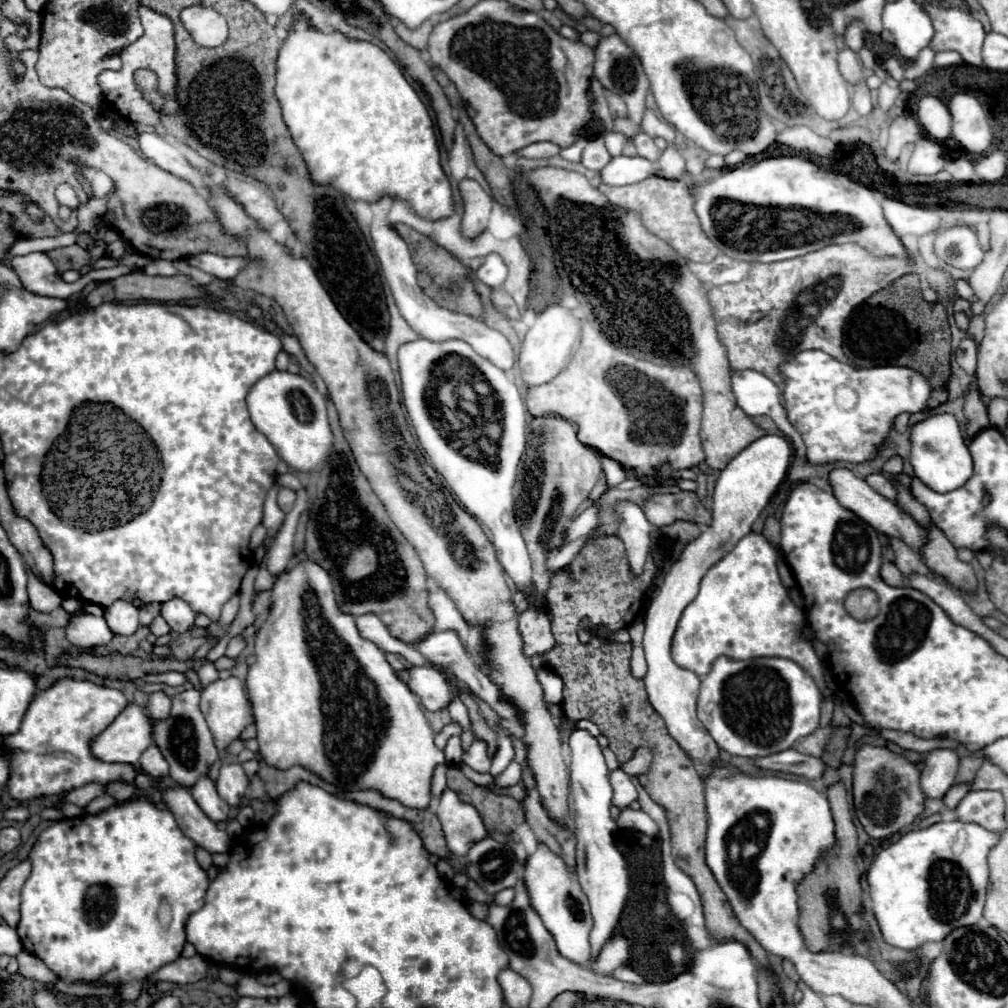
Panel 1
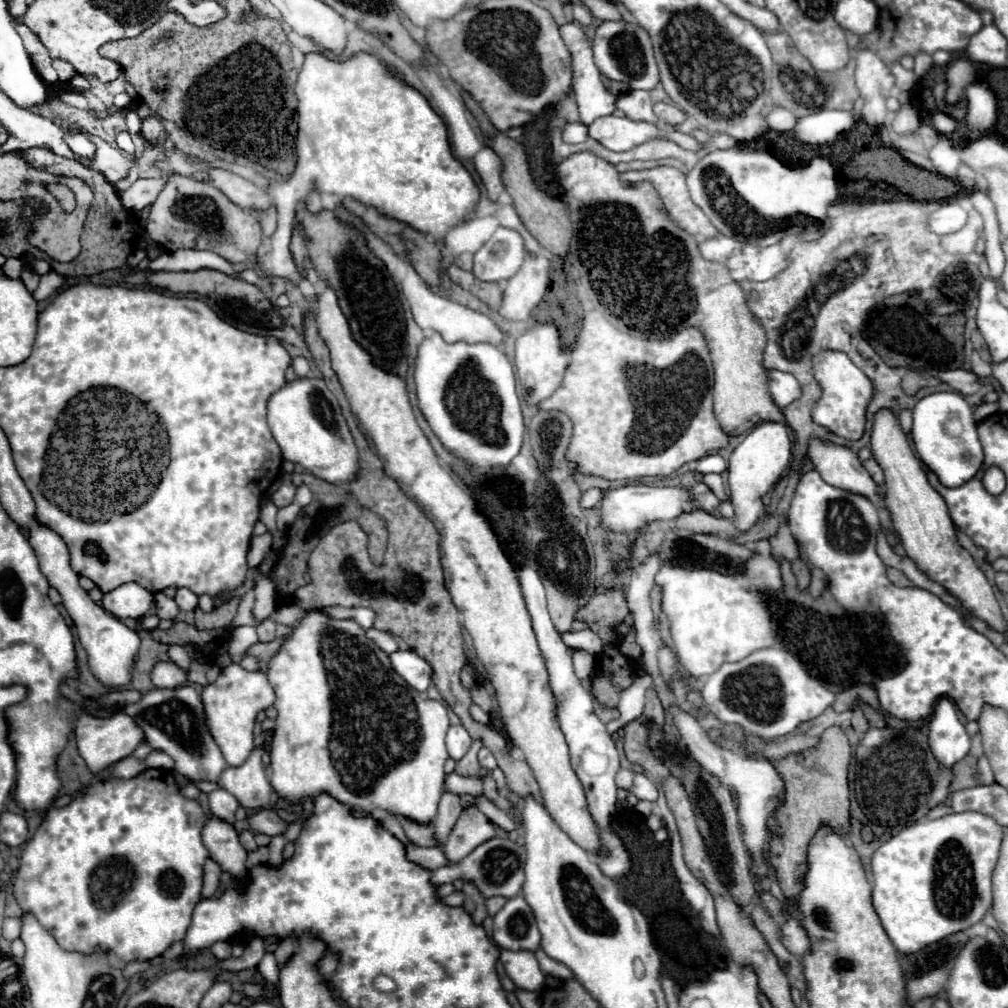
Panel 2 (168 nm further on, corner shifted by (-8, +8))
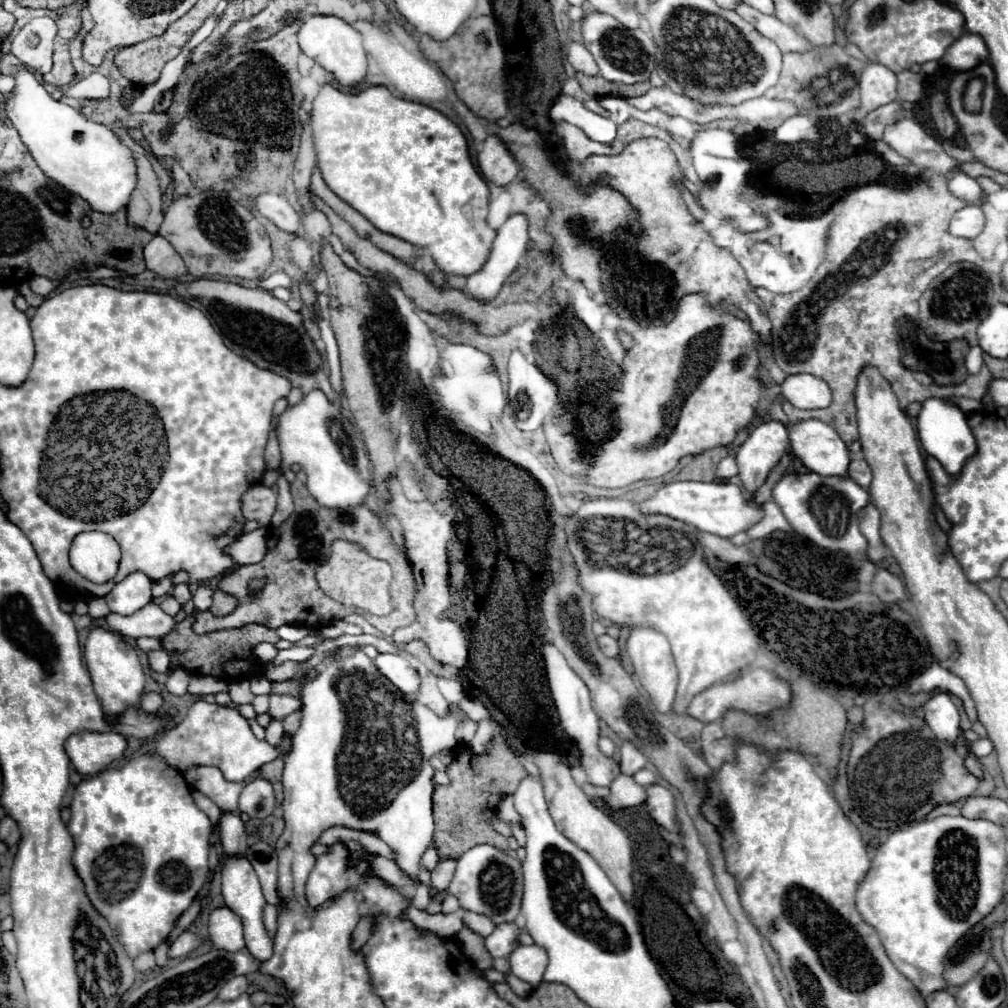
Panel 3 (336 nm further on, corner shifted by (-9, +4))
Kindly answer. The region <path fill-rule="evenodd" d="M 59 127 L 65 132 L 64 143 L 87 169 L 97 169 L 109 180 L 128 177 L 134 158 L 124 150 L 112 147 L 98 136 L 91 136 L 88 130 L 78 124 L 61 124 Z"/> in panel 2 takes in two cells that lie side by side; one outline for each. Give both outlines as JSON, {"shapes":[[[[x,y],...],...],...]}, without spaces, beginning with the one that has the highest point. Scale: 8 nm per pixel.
{"shapes":[[[[70,123],[70,125],[61,124],[59,127],[65,132],[64,143],[76,155],[77,160],[87,169],[93,170],[91,162],[96,155],[97,146],[91,140],[91,133],[74,123]]],[[[91,136],[91,140],[97,146],[96,155],[91,162],[93,168],[105,174],[106,179],[109,180],[121,180],[128,177],[134,158],[124,150],[112,147],[98,136]]]]}

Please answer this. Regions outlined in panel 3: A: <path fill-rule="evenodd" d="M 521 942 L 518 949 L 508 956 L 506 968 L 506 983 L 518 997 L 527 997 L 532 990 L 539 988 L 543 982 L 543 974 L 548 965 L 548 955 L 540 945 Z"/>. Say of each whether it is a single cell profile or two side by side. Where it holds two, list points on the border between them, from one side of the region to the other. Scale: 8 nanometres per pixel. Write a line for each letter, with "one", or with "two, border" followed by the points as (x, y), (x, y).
A: two, border (505, 968), (520, 980), (524, 980), (532, 989)

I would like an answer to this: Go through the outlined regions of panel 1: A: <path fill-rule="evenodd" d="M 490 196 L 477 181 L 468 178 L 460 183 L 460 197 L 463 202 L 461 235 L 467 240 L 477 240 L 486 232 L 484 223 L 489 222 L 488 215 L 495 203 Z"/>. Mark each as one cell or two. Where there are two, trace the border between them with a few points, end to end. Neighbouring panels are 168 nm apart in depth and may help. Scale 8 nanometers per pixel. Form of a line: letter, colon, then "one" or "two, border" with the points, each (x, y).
A: one

